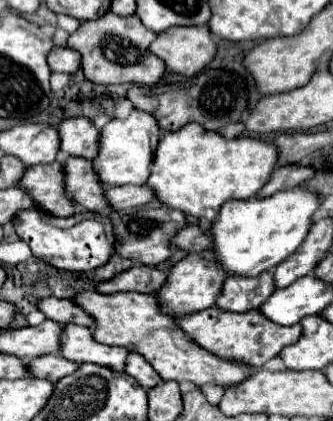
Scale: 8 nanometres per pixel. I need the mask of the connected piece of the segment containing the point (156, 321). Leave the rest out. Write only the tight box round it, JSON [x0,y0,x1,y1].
[72,291,252,387]

